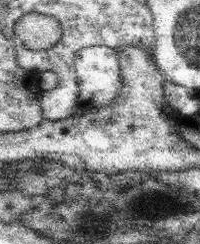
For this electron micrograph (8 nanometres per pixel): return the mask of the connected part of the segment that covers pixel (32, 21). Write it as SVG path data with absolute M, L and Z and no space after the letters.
M24 17L16 25L17 37L31 51L44 51L48 47L52 47L58 43L60 35L58 35L58 23L52 21L38 21L38 17Z

